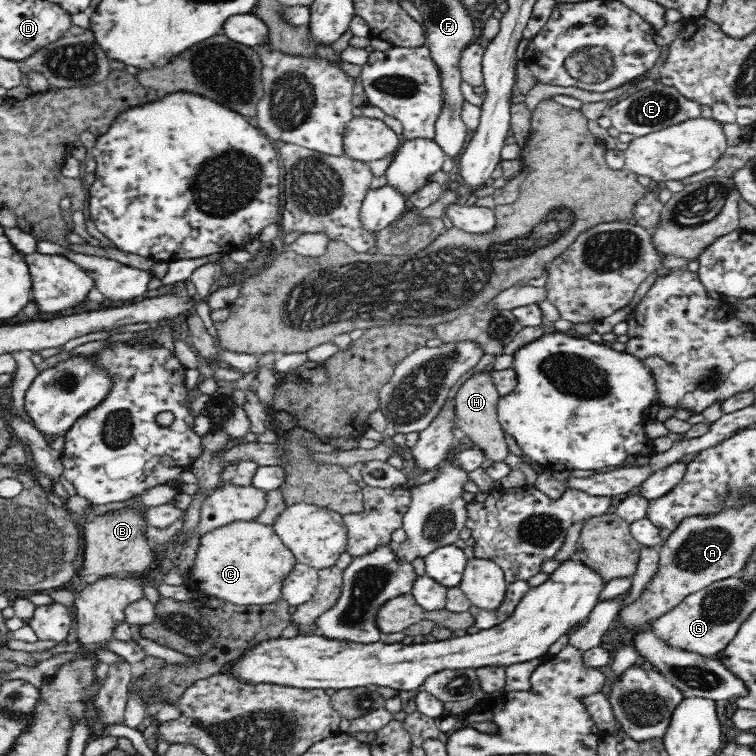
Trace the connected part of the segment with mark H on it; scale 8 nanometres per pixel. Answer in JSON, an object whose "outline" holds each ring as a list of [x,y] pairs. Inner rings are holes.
{"outline":[[[486,369],[466,378],[462,382],[462,386],[456,390],[456,397],[453,401],[453,410],[458,415],[458,428],[476,443],[476,447],[483,450],[486,458],[495,463],[503,461],[509,454],[508,447],[504,442],[504,430],[497,415],[500,400],[501,397],[496,391],[490,369]]]}

